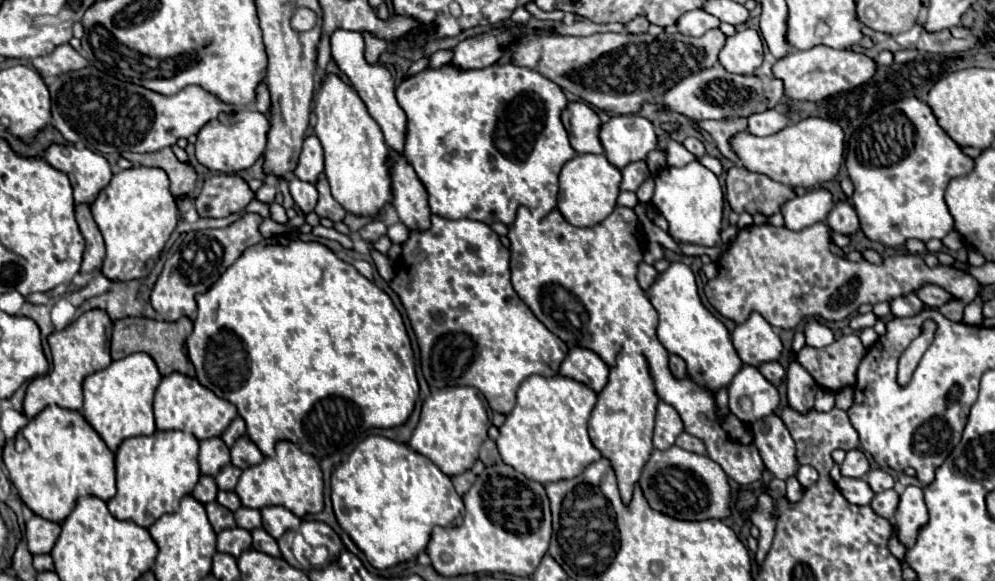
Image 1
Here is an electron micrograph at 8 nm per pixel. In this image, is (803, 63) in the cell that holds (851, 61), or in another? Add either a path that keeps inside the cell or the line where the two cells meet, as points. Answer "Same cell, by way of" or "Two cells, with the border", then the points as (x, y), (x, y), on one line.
Same cell, by way of (823, 51)

